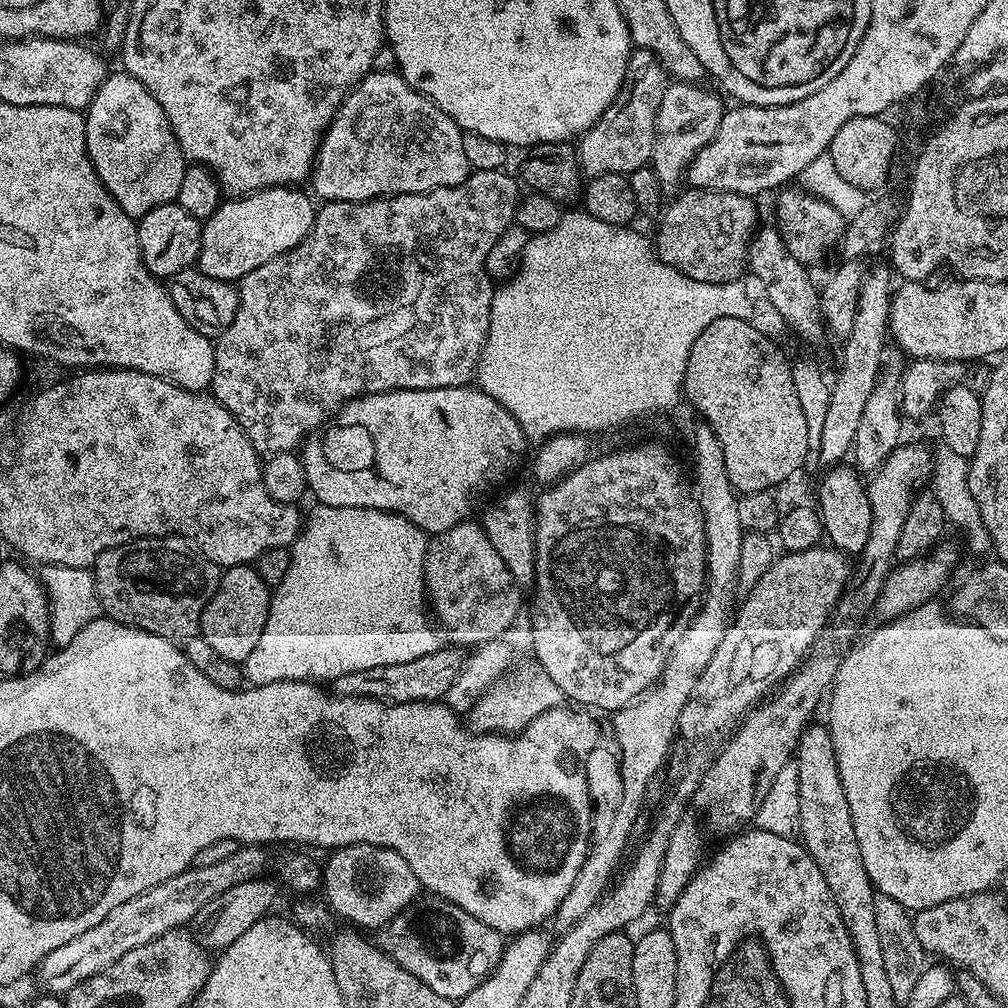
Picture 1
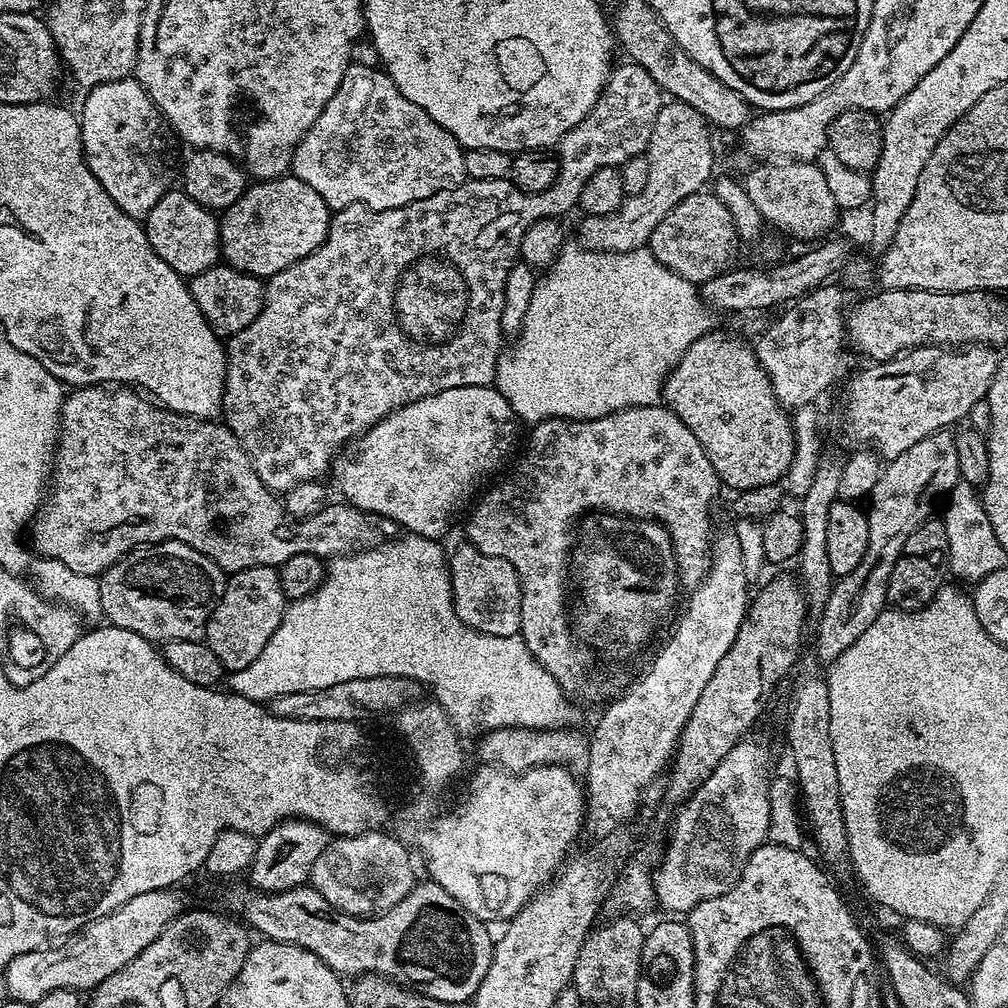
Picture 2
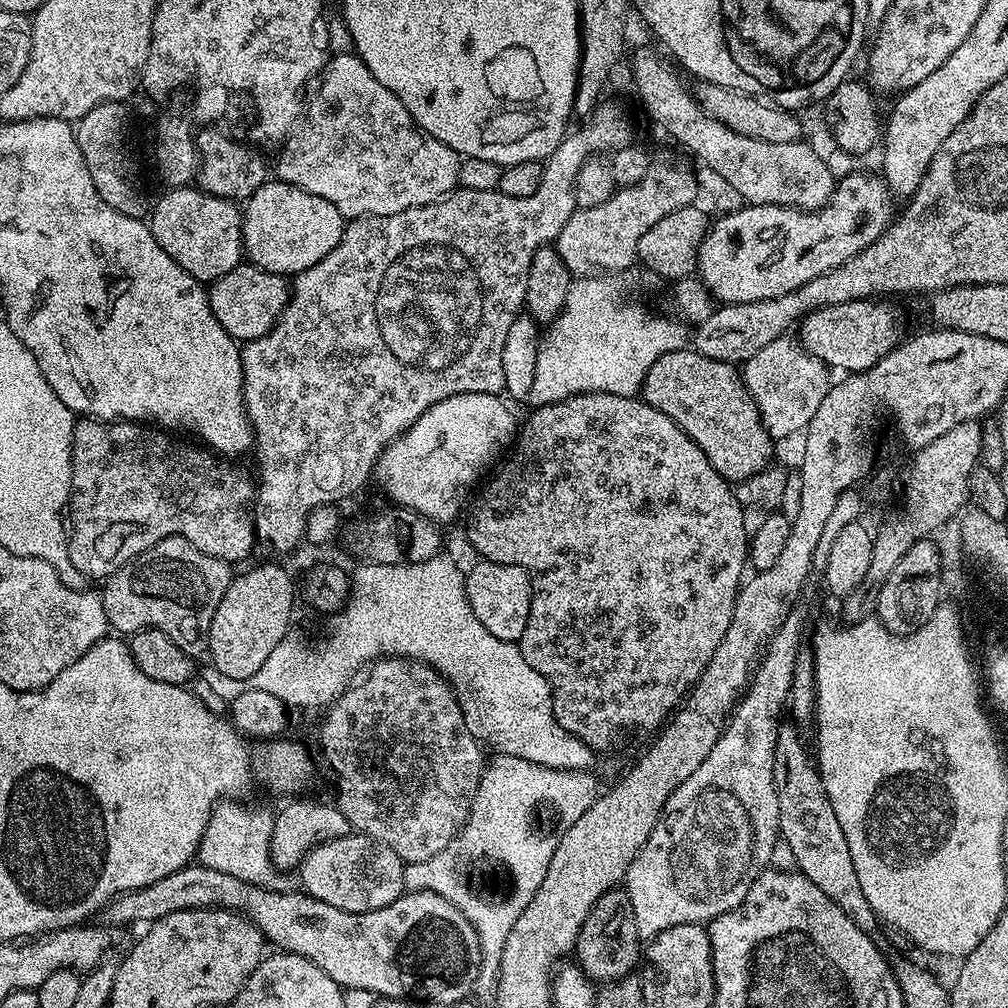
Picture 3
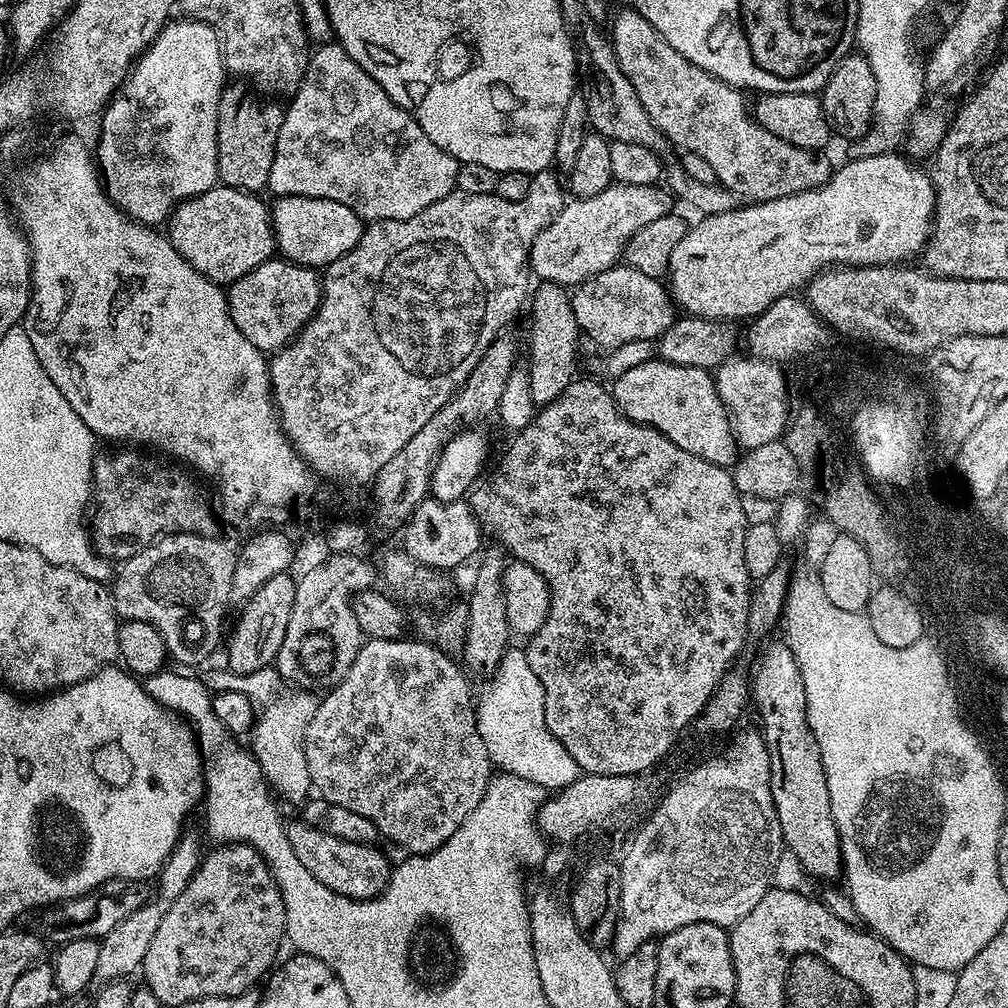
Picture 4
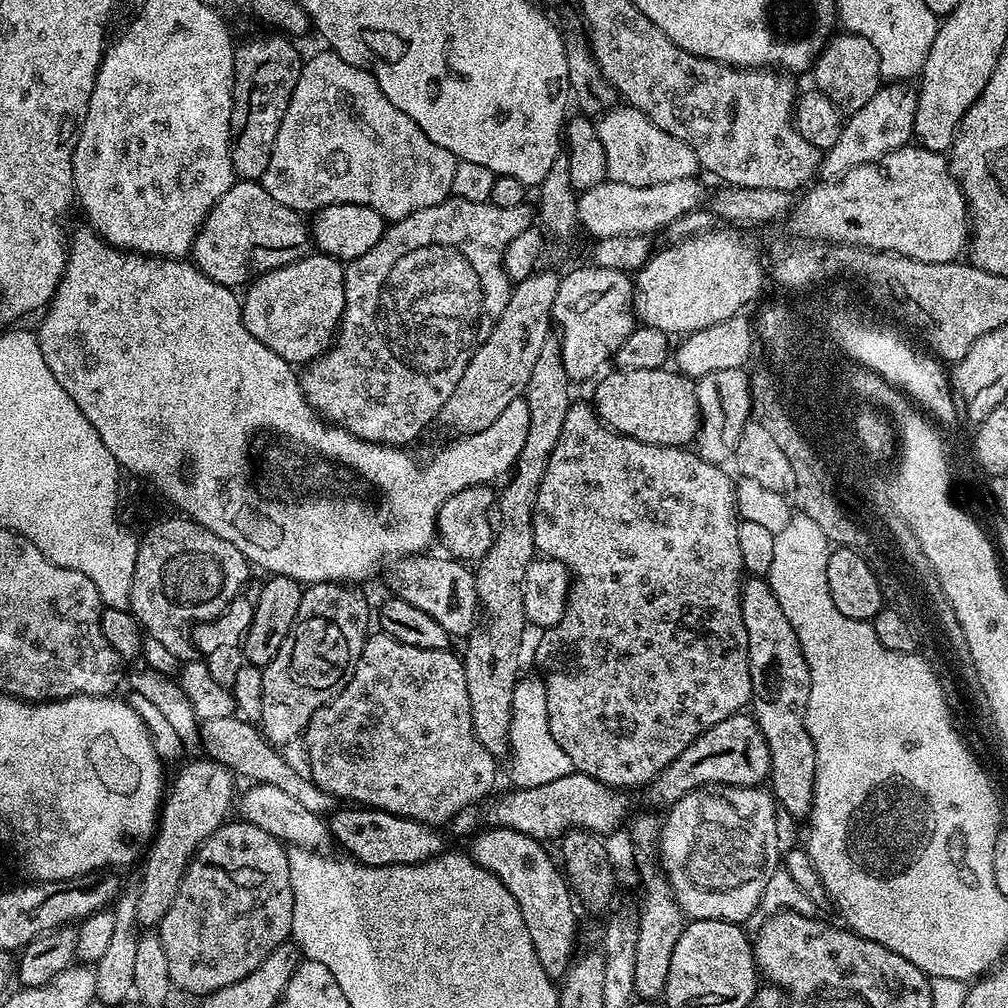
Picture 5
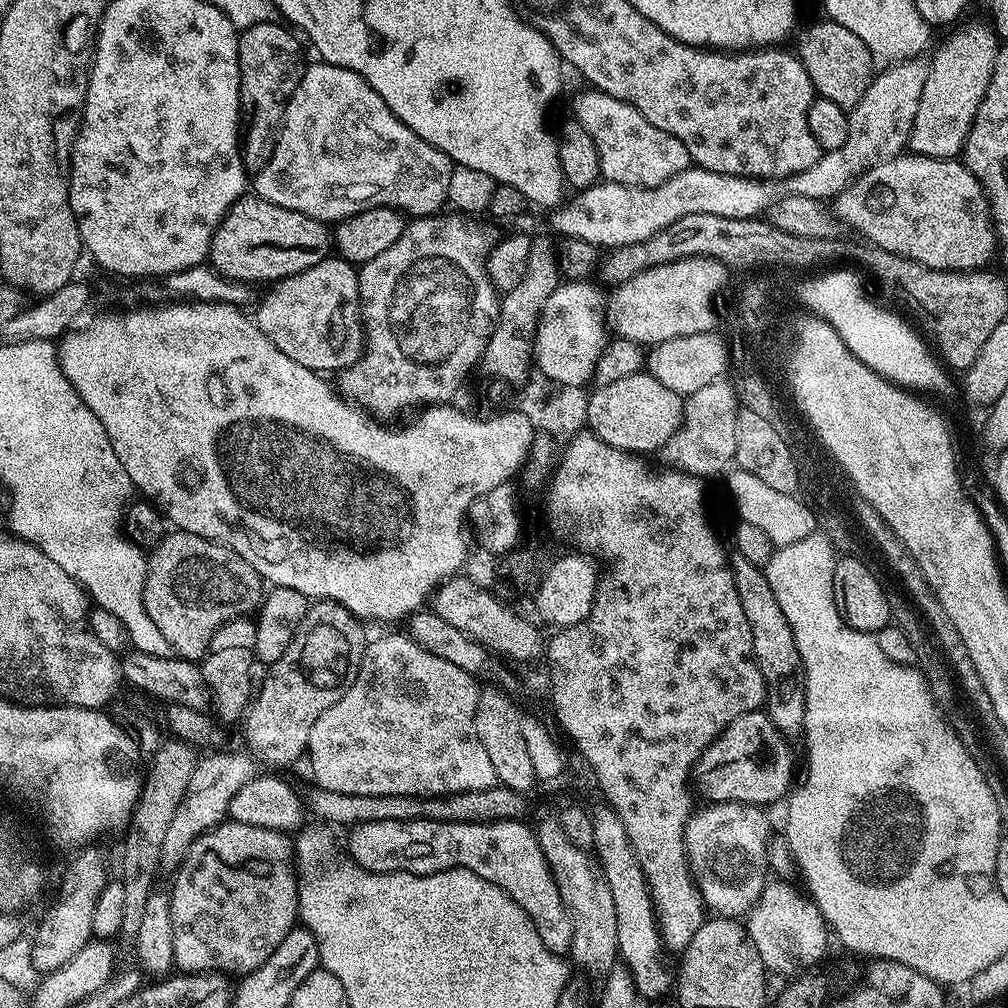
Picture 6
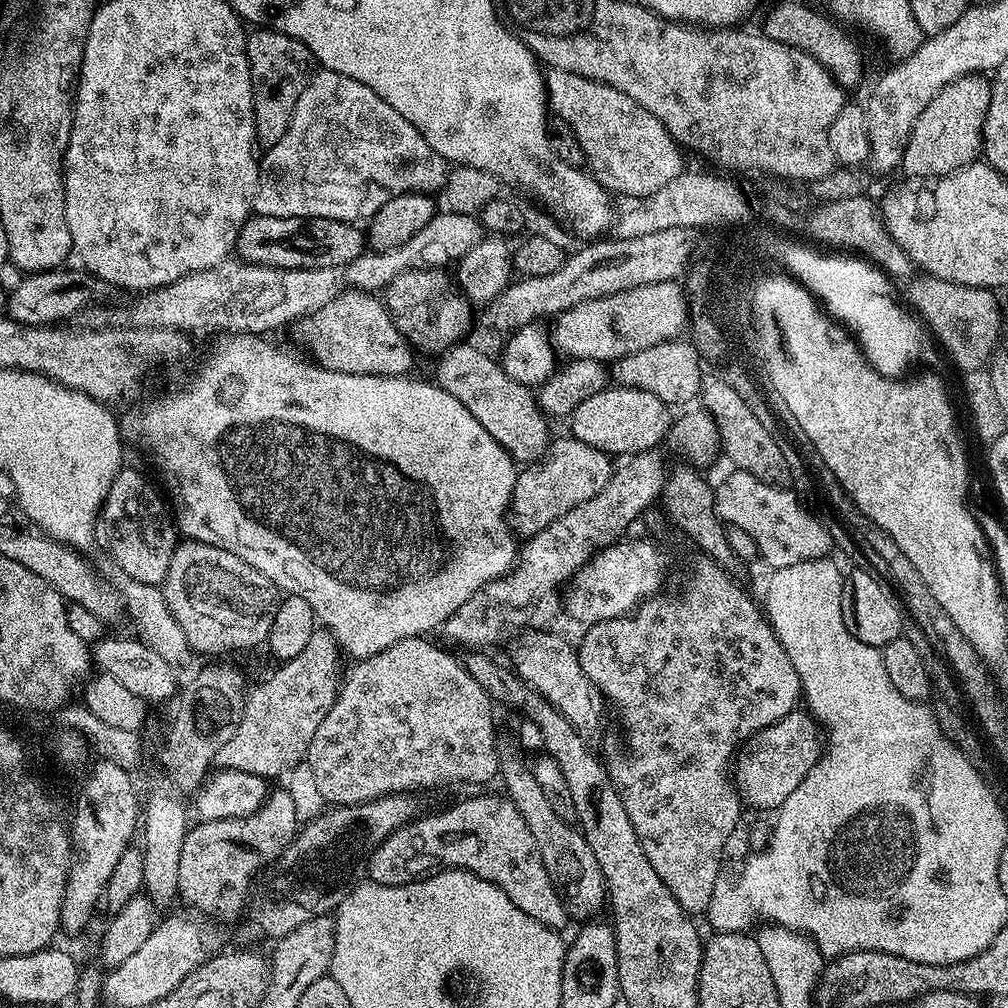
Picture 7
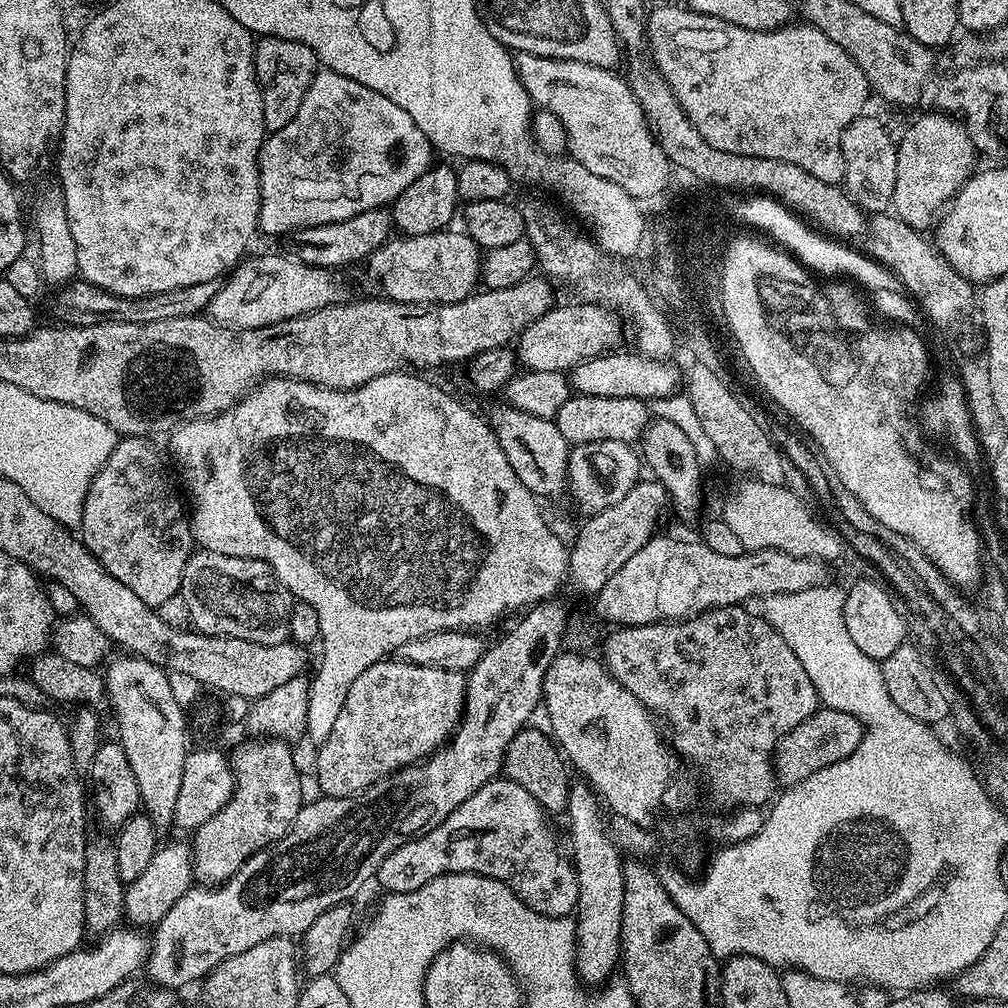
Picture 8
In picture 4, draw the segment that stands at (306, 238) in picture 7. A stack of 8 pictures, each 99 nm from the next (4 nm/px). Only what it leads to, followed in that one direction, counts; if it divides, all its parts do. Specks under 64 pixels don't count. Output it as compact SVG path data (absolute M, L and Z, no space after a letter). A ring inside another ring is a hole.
M217 186L189 200L182 200L166 224L166 235L174 250L215 284L233 284L242 274L250 274L254 266L273 259L277 251L272 232L272 213L269 205L260 201L255 192Z

